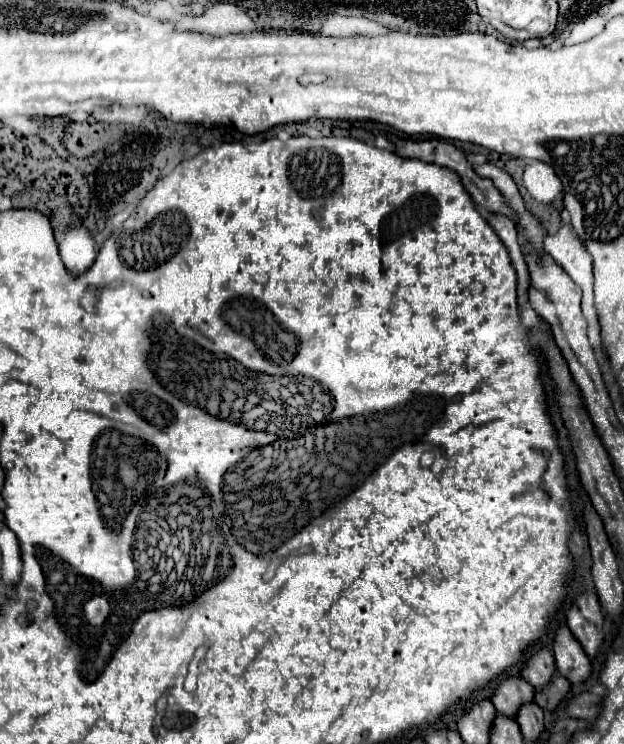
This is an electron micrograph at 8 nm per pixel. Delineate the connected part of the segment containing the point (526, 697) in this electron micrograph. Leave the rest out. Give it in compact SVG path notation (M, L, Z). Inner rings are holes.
M512 672L496 686L496 692L492 696L492 704L504 716L514 718L518 712L518 706L522 702L530 702L532 696L534 696L534 688L518 672Z

